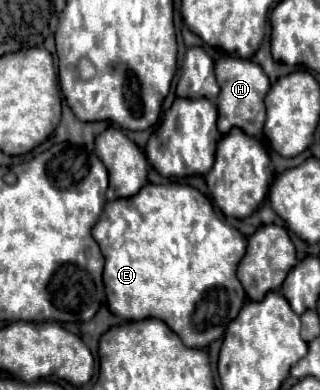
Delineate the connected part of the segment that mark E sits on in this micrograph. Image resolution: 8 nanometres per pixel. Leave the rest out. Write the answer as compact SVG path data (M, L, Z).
M146 184L136 196L132 198L120 198L120 200L112 200L104 206L96 226L92 228L92 236L98 242L106 264L104 264L104 286L106 286L106 298L108 298L108 306L110 312L126 318L126 320L144 320L144 318L158 318L164 320L182 340L184 344L188 344L190 348L206 348L210 342L214 342L216 338L220 338L226 330L226 326L230 324L230 320L234 320L242 308L242 304L246 302L246 294L242 284L236 278L236 266L242 260L244 252L246 252L246 238L236 230L221 216L219 216L212 208L212 202L196 188L188 186L188 184Z

